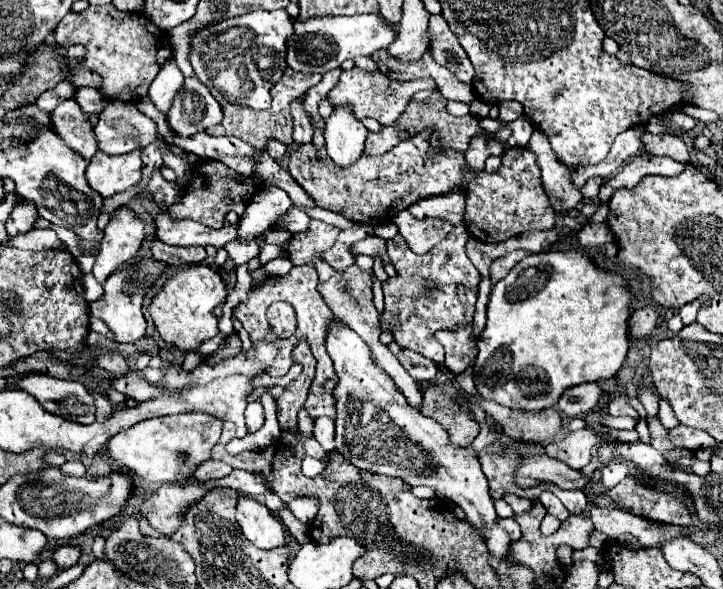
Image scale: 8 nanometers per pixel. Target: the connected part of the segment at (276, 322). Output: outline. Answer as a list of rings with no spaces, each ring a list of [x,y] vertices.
[[[274,304],[274,310],[266,312],[268,322],[276,338],[290,338],[296,330],[296,316],[292,306],[288,304]]]

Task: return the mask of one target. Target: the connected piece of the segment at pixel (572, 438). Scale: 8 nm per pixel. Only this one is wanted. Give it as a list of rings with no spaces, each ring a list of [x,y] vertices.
[[[584,430],[570,432],[566,438],[546,444],[544,452],[552,458],[568,462],[572,468],[584,468],[590,462],[590,434]]]

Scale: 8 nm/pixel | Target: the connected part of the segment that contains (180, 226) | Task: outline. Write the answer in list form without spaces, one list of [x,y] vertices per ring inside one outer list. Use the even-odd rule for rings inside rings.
[[[138,196],[144,204],[144,208],[150,212],[150,216],[156,220],[156,234],[158,240],[166,244],[176,246],[206,246],[212,244],[214,248],[222,248],[224,244],[236,240],[238,236],[238,224],[236,226],[224,226],[220,230],[206,228],[194,220],[172,220],[168,212],[160,212],[148,198]]]

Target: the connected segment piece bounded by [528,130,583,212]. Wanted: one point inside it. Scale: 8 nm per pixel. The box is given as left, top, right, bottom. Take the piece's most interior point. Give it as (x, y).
(556, 179)

